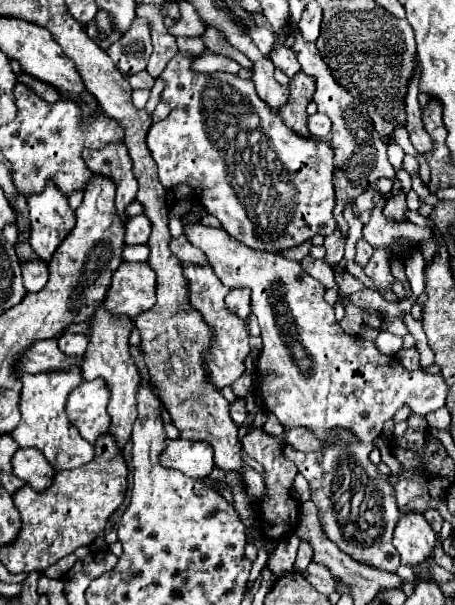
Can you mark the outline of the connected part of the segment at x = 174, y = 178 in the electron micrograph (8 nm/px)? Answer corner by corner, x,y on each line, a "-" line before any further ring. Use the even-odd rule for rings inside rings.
178,53
170,65
164,69
162,73
162,79
166,81
166,89
162,93
162,101
170,103
172,107
172,113
170,117
166,117
164,121
160,123
154,123
148,131
148,147
150,147
150,153
158,165
158,177
160,177
160,183
166,187
166,189
172,189
180,183
186,183
190,187
194,187
194,191
198,191
198,197
200,197
200,203
206,207
206,211
210,215
214,215
222,229
232,235
234,239
238,239
240,243
248,245
248,247
254,247
258,251
270,251
270,253
280,253
282,249
290,249
290,247
296,247
308,239
312,239
314,235
332,235
336,231
336,221
334,221
334,187
332,187
332,175
334,175
334,151
328,143
324,141
318,141
318,139
304,139
304,137
298,137
294,131
286,129
284,121
280,115
276,113
270,113
270,109
266,109
266,103
256,95
256,89
254,89
254,83
252,81
246,81
246,79
240,79
238,75
230,75
230,73
194,73
190,69
190,63
192,63
192,57
190,55
184,55
184,53
-
252,131
262,131
262,135
250,135

